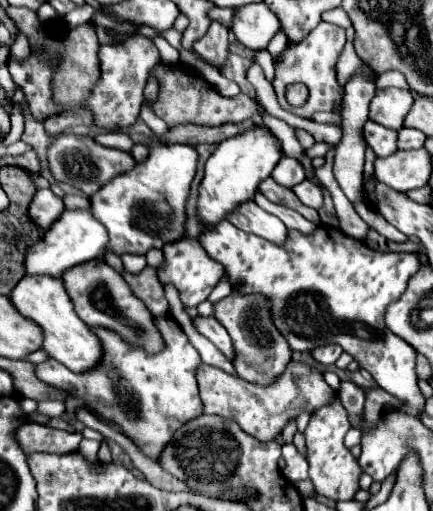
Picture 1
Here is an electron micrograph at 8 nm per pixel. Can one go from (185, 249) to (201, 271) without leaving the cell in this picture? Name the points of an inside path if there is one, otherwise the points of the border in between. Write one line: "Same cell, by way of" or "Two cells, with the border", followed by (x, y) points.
Same cell, by way of (195, 261)

